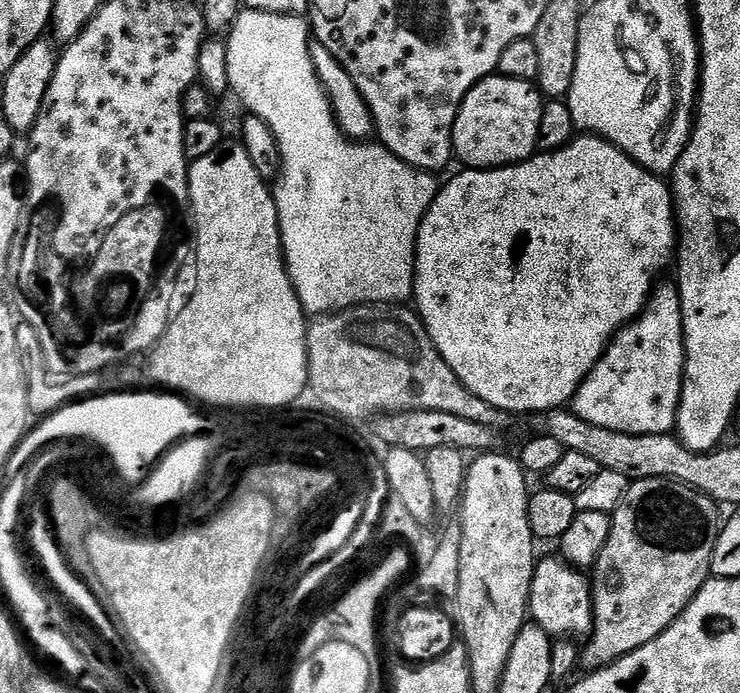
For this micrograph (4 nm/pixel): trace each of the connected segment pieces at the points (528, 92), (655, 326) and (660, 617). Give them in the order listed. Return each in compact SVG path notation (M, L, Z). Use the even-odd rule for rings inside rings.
M493 74L487 76L482 82L478 82L474 86L474 90L470 90L470 94L466 94L466 98L462 102L462 106L456 115L456 121L452 127L452 150L457 161L461 160L461 165L467 166L469 169L474 168L505 168L508 164L521 164L523 160L531 160L538 148L538 126L541 125L542 110L546 103L545 97L542 95L539 87L531 80L519 80L518 78L510 78Z
M657 283L648 307L630 324L624 325L608 343L608 349L600 355L600 361L570 401L571 411L590 422L590 426L602 426L606 430L618 430L622 434L669 434L676 427L676 415L684 381L684 319L680 289L675 283Z
M646 478L629 483L622 502L611 513L610 538L598 554L598 562L591 569L592 631L588 645L583 645L580 663L595 670L610 666L618 658L654 642L681 616L698 590L712 576L711 556L722 525L721 509L716 501L677 480Z

